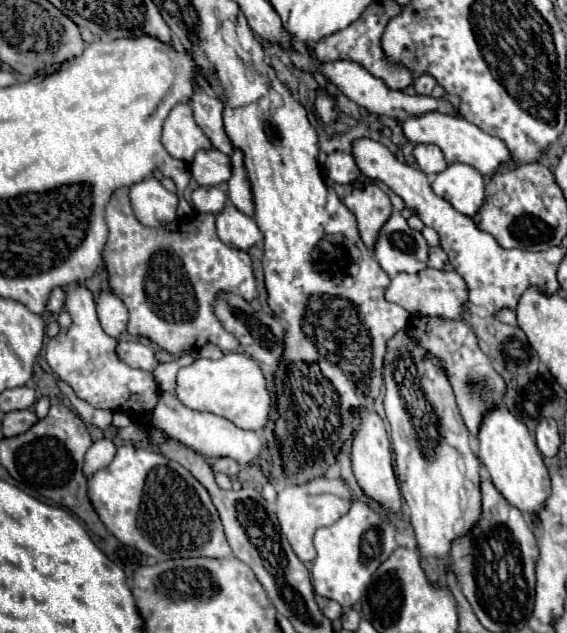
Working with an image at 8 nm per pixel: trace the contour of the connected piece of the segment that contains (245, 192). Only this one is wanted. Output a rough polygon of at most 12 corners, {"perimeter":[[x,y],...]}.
{"perimeter":[[233,152],[233,176],[225,184],[227,198],[253,216],[251,186],[243,154]]}

